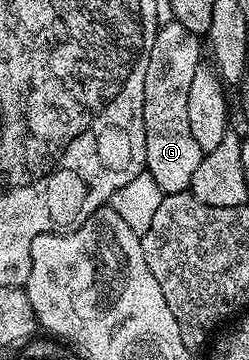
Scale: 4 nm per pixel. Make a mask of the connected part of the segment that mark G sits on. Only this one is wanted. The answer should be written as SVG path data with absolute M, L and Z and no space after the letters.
M179 22L162 23L156 29L153 48L149 52L149 68L145 68L145 170L153 176L153 180L157 180L157 188L161 188L164 194L190 191L193 172L197 172L197 164L201 164L204 156L197 140L193 140L193 132L189 132L189 87L193 85L193 72L197 72L201 64L199 42L200 35L189 32L189 28L181 28Z

